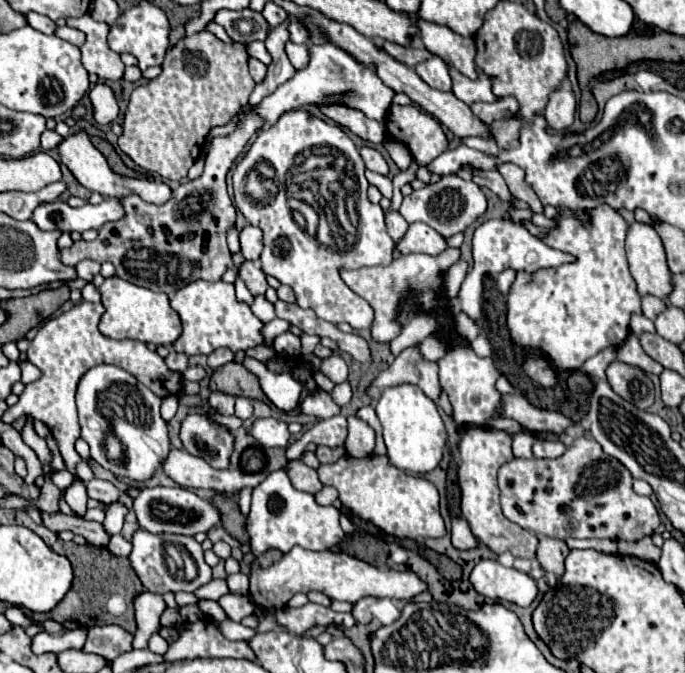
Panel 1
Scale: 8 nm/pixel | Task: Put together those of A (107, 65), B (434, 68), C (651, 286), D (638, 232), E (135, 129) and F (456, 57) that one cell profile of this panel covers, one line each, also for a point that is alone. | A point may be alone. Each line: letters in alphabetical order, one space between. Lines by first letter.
A
B
C D
E
F

